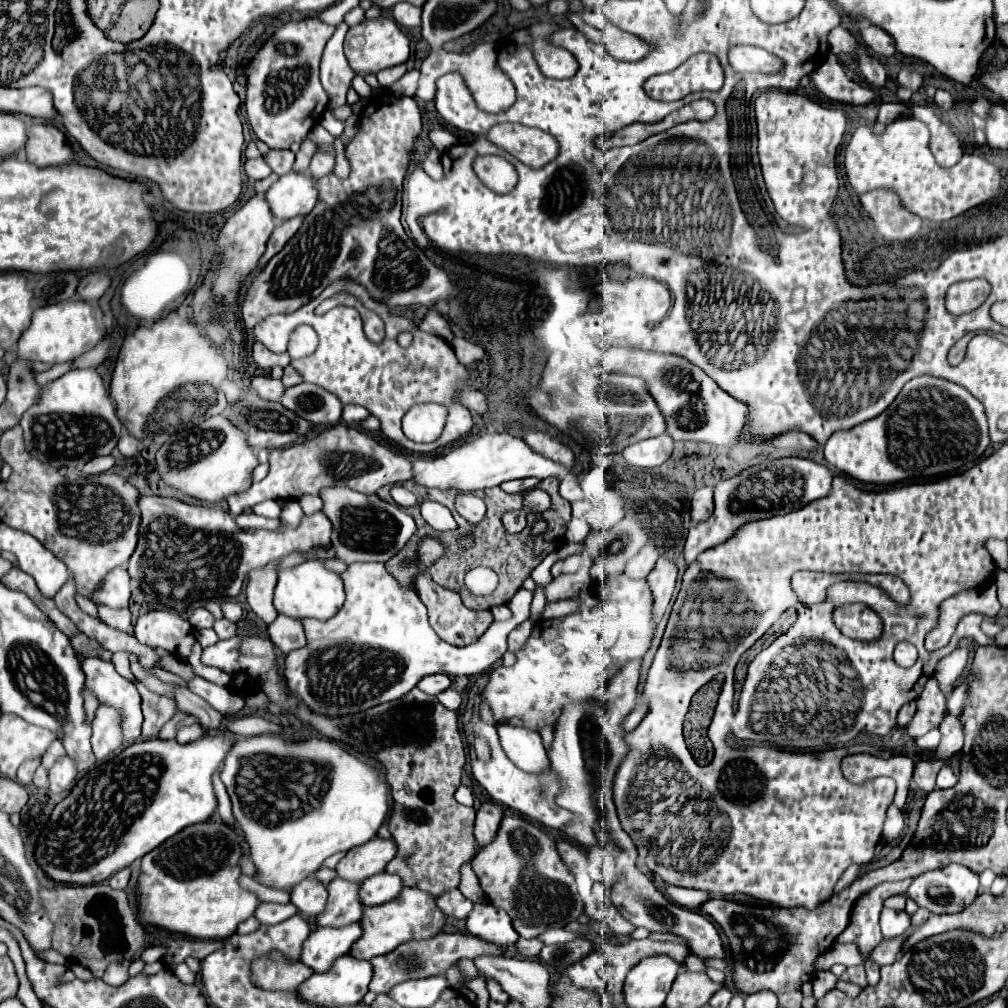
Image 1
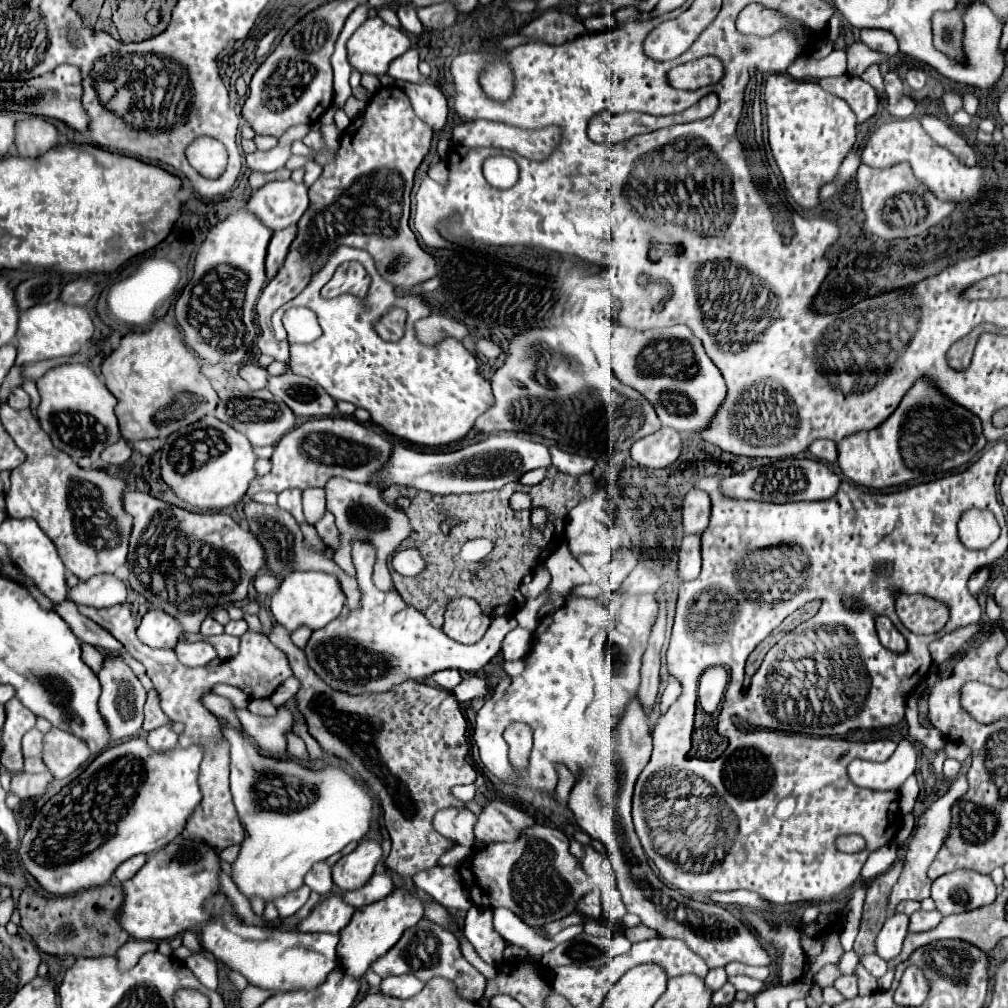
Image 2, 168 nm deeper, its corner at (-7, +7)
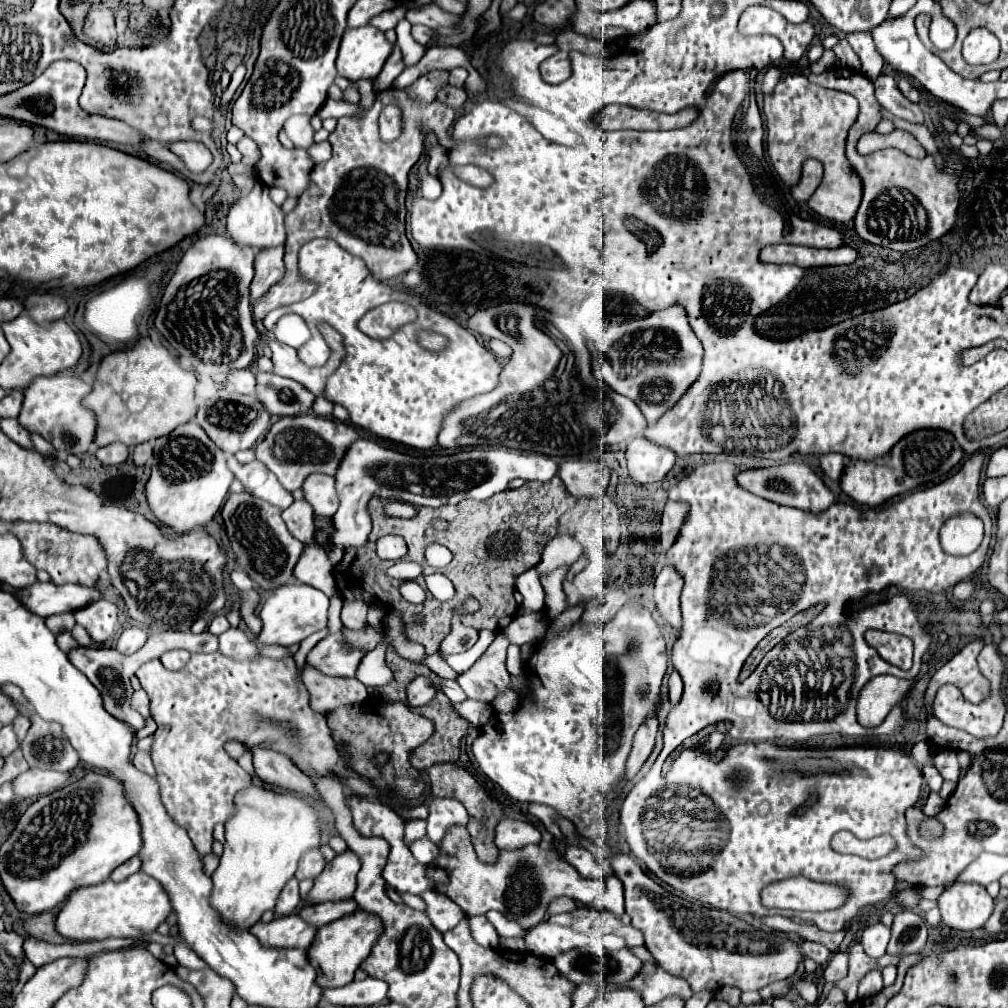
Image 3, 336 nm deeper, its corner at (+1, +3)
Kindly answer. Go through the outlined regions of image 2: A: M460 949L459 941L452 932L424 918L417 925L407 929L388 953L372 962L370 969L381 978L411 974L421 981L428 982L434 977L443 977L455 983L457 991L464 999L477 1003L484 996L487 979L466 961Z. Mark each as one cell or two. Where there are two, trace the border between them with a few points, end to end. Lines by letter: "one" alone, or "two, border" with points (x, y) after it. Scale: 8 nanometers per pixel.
A: one

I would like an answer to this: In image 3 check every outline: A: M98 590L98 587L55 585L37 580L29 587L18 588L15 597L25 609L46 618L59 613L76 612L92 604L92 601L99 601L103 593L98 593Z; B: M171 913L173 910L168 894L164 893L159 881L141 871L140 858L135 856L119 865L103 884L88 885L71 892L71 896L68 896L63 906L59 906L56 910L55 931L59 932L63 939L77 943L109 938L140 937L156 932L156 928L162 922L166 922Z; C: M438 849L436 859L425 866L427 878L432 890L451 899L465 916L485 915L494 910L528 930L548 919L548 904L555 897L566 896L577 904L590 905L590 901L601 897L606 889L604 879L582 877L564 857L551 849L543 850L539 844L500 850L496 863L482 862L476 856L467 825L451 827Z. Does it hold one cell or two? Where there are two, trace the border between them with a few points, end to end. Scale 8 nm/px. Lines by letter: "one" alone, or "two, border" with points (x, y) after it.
A: one
B: two, border (140, 870), (119, 881), (108, 878)
C: one

